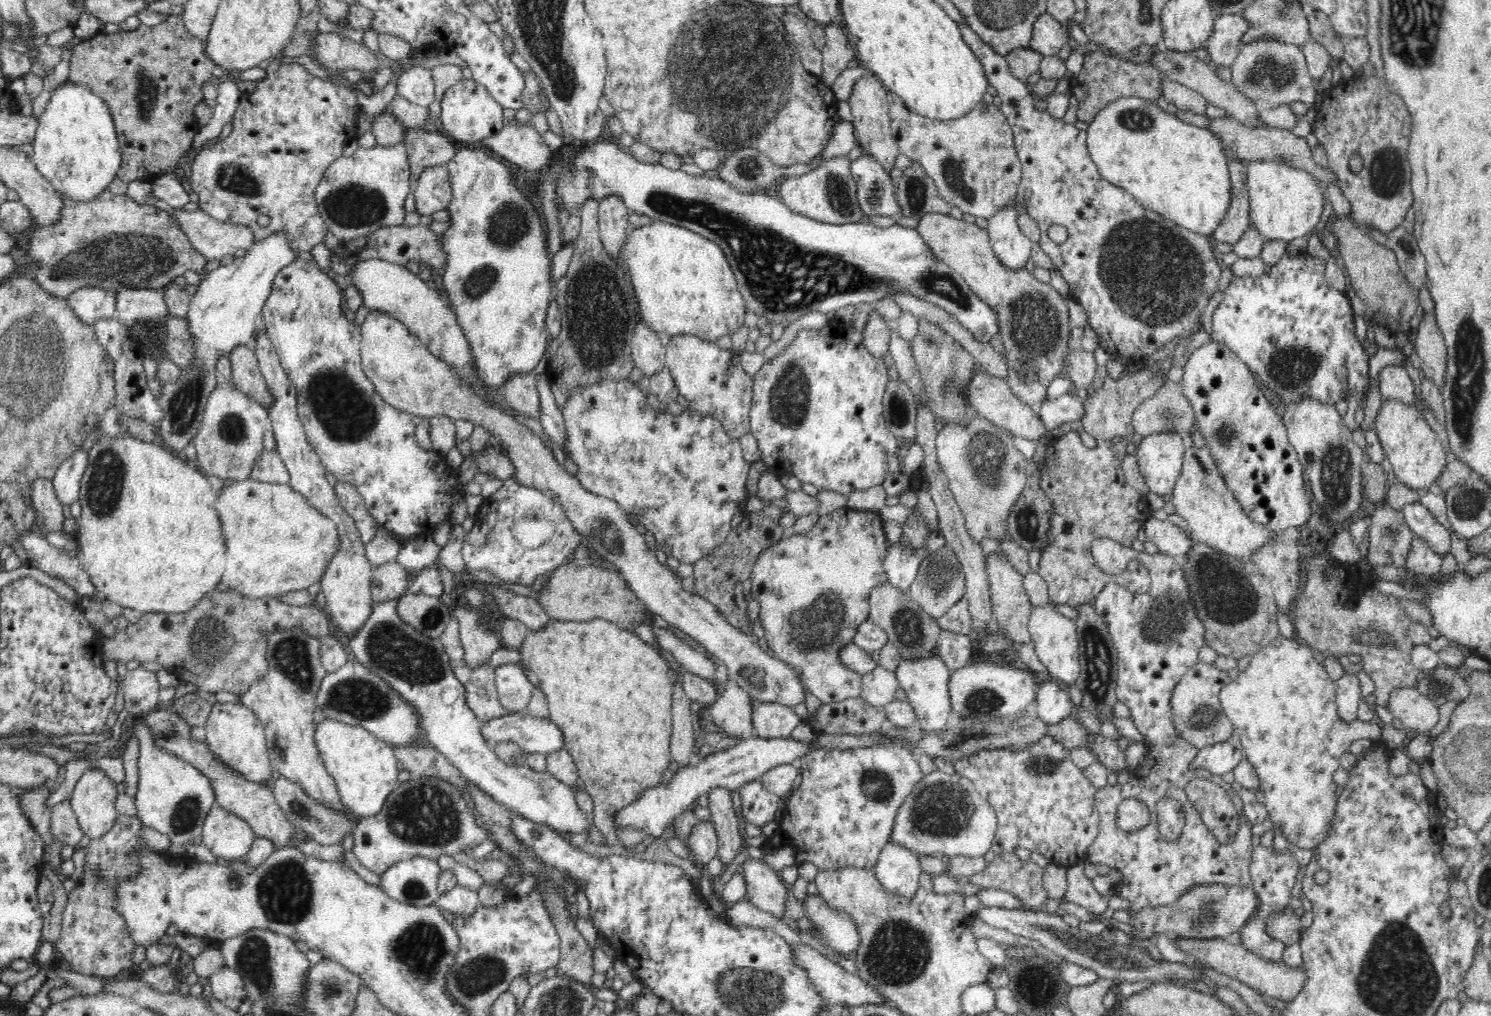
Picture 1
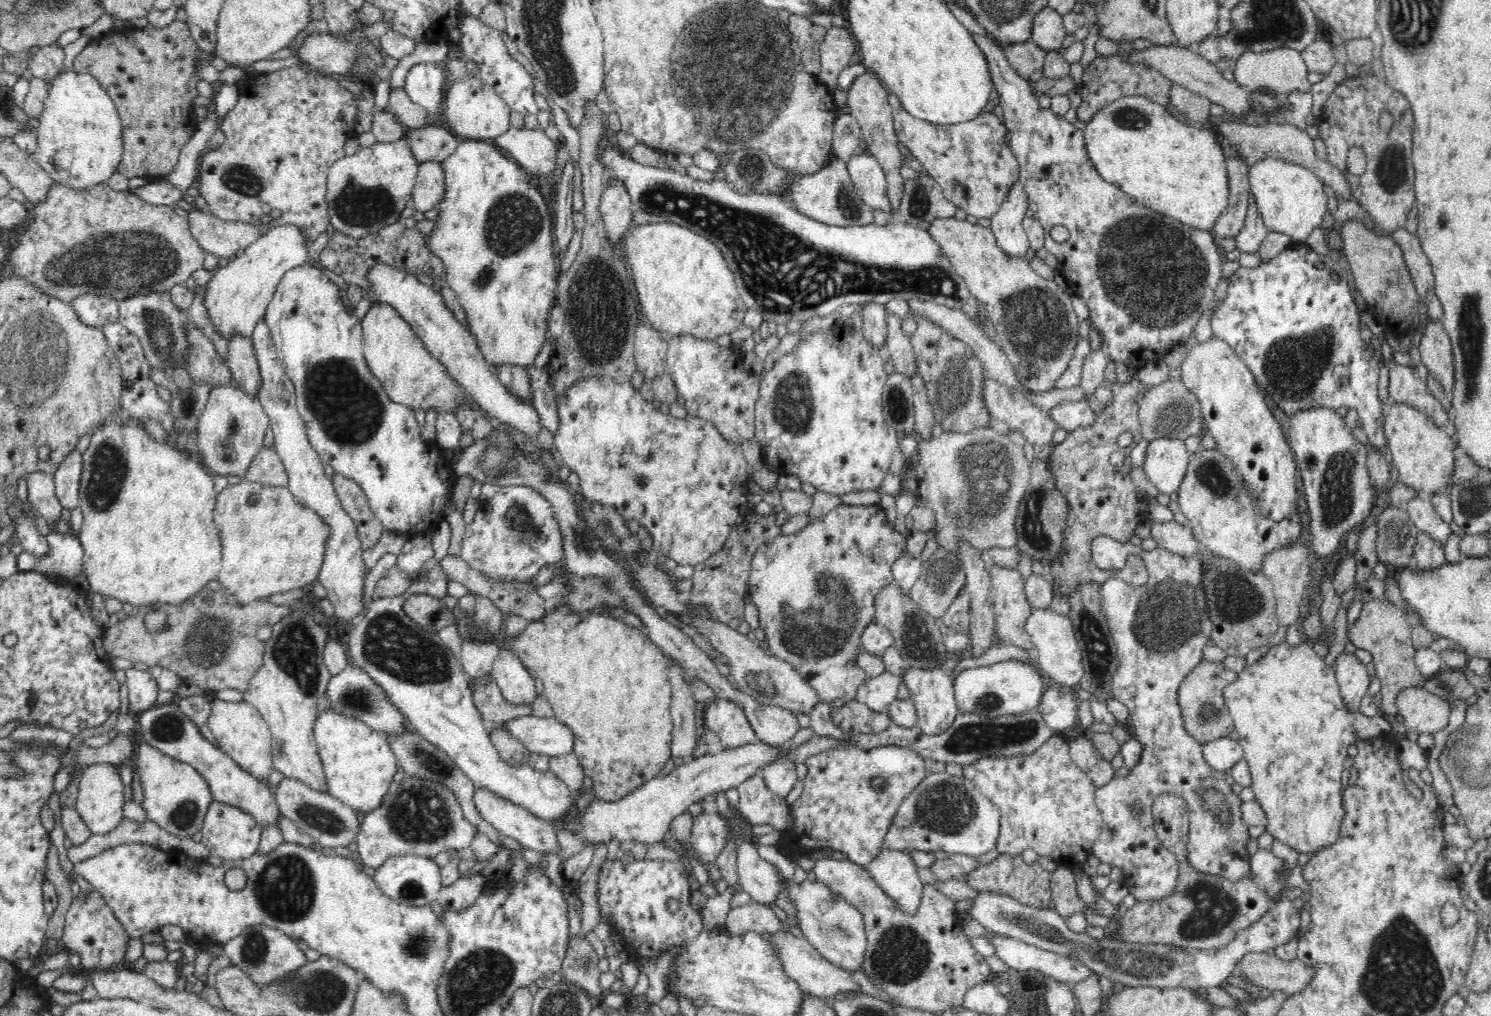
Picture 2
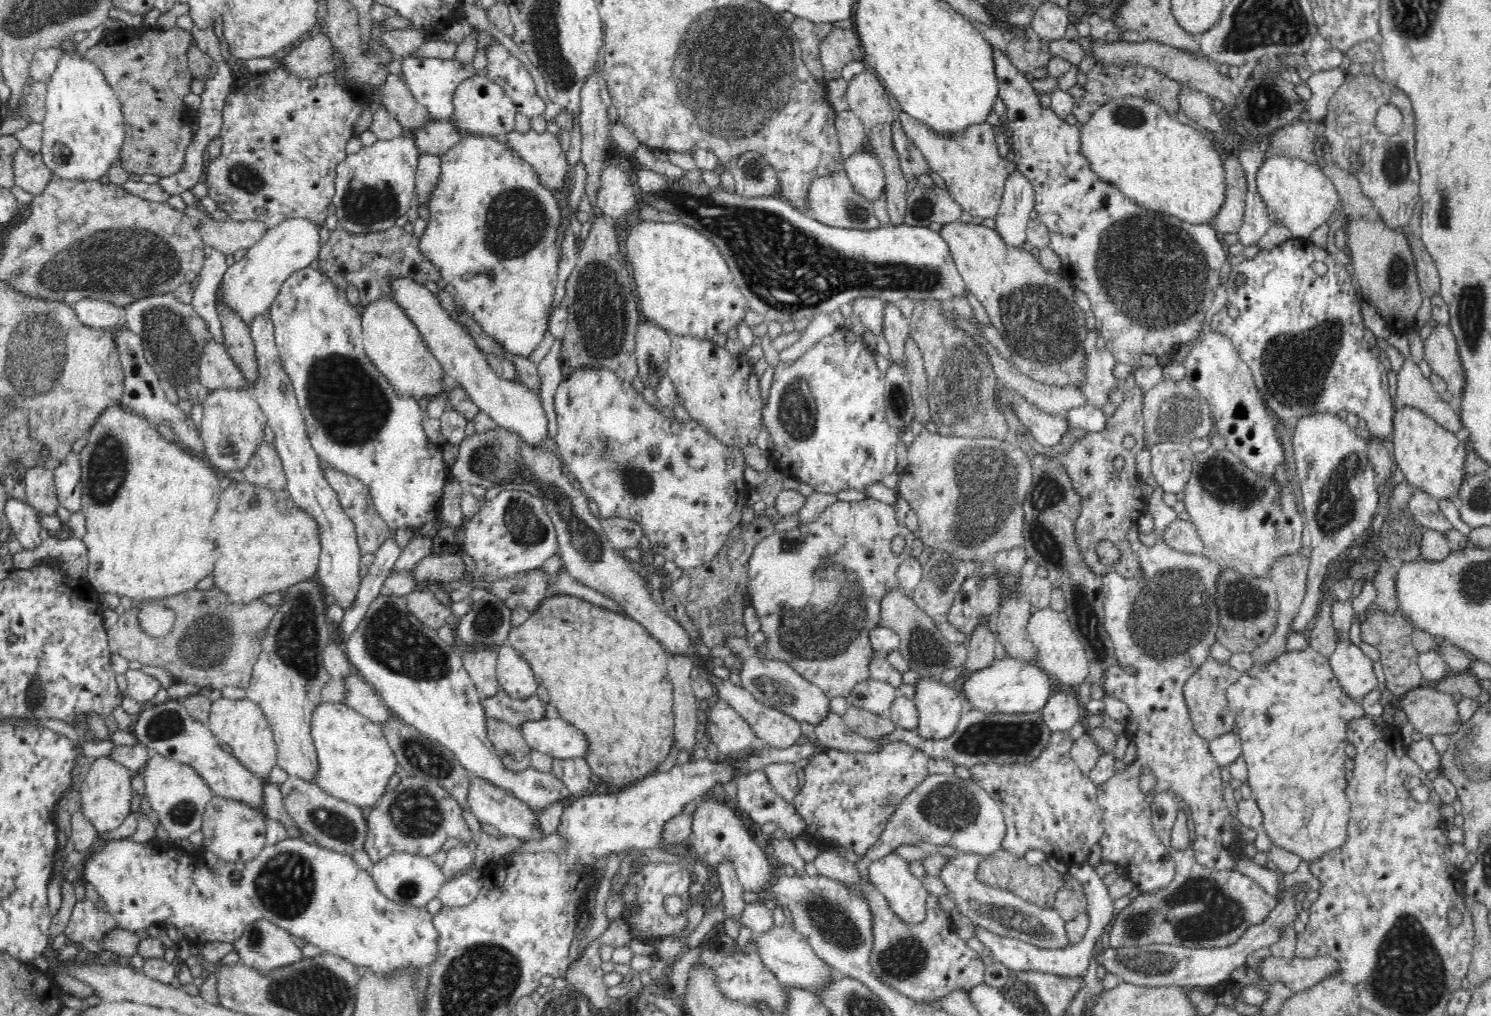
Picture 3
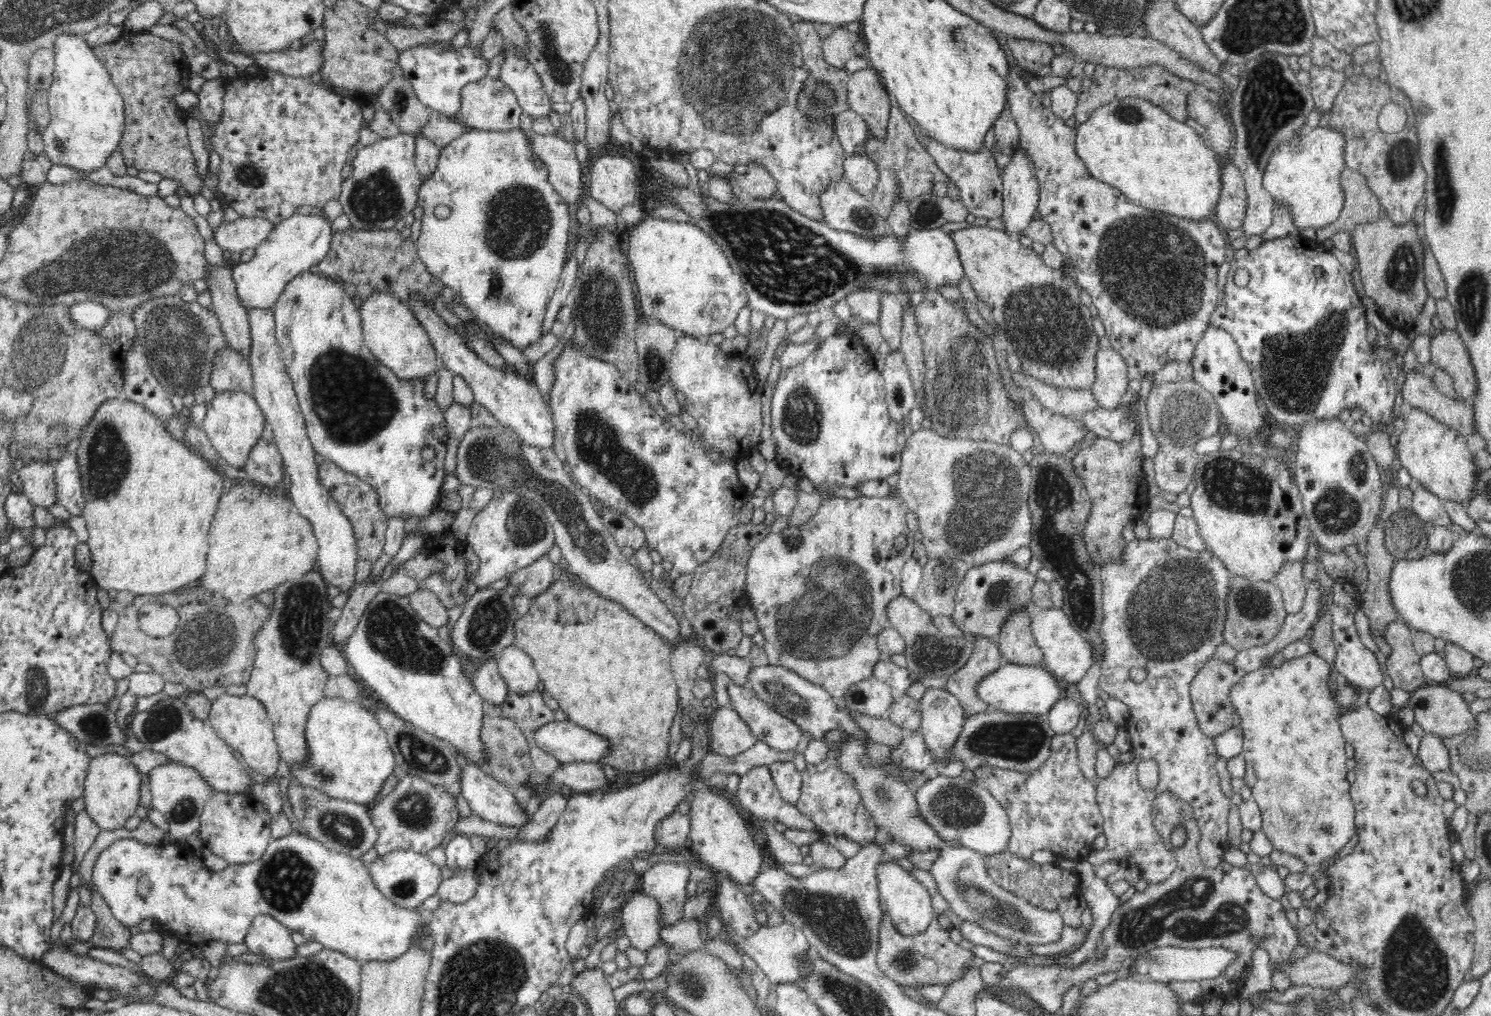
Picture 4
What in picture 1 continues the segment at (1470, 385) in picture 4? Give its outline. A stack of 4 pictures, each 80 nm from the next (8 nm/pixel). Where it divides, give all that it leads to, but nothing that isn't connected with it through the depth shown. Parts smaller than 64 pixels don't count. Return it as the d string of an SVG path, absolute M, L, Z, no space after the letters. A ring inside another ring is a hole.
M1425 312L1417 329L1413 350L1420 358L1420 370L1423 370L1426 377L1442 387L1446 382L1448 355L1444 335L1438 328L1434 314Z

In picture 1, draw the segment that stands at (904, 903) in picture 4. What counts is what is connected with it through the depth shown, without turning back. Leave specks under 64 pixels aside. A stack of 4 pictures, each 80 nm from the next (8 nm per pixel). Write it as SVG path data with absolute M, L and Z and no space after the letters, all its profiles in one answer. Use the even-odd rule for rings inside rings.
M893 840L886 843L872 871L886 890L904 898L914 898L922 872L919 854Z

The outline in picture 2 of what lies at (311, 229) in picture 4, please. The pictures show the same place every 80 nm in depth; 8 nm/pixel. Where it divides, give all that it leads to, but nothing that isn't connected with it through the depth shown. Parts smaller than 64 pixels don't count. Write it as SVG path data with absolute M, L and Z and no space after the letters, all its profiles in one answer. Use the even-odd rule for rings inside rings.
M284 224L272 227L247 246L244 254L235 256L227 266L211 276L206 285L205 306L215 328L227 341L234 333L251 338L256 323L265 316L280 278L288 270L308 262L308 247L305 232L298 226Z

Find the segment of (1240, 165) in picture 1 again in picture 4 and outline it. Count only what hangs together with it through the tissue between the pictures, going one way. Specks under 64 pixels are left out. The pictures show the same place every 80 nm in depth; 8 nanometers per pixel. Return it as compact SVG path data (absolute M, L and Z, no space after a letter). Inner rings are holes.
M1228 164L1222 170L1222 191L1213 215L1215 224L1225 232L1242 228L1246 206L1244 178L1234 164Z

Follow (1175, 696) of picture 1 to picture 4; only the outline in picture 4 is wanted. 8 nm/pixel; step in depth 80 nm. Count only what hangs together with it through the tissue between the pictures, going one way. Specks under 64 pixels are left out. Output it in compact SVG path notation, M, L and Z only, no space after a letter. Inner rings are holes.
M1215 657L1210 658L1198 672L1194 681L1190 683L1190 695L1202 733L1214 738L1234 726L1232 722L1234 722L1235 709L1230 699L1231 689L1238 682L1241 682L1246 674L1244 670L1233 664L1226 664Z

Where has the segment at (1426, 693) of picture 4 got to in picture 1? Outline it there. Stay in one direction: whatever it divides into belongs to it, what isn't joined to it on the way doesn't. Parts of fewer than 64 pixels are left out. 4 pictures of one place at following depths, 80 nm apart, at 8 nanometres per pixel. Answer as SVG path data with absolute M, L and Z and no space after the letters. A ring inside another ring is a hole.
M1397 687L1391 691L1388 707L1393 718L1398 718L1405 728L1426 733L1440 720L1439 707L1422 696L1415 687Z

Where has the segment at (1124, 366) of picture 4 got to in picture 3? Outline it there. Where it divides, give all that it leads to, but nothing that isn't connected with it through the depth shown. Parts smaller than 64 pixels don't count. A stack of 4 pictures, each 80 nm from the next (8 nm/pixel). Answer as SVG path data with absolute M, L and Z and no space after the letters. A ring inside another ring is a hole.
M1106 347L1094 349L1087 358L1087 380L1084 382L1082 392L1087 402L1102 408L1110 402L1110 390L1114 390L1120 380L1114 376L1114 366L1117 358L1114 358L1113 351Z

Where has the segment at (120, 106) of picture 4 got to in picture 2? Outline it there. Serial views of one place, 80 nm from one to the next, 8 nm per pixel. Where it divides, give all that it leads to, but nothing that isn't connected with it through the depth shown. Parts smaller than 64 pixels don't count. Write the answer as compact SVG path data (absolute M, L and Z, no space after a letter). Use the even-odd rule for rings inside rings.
M76 71L58 72L51 80L47 98L39 116L37 150L34 155L38 165L49 174L54 184L68 186L77 192L90 190L92 186L107 183L117 171L122 160L122 121L106 89L90 73Z

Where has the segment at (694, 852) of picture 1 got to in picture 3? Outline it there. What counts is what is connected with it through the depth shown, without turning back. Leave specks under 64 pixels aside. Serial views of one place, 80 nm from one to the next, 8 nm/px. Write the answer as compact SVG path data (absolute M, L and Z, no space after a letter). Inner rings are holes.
M706 796L695 803L691 813L692 832L686 845L692 845L696 854L700 854L700 859L709 868L716 868L720 862L729 860L735 868L739 883L746 892L769 891L769 886L773 883L773 878L779 869L770 865L766 853L752 839L744 823L734 813L734 809L724 805L719 799Z

